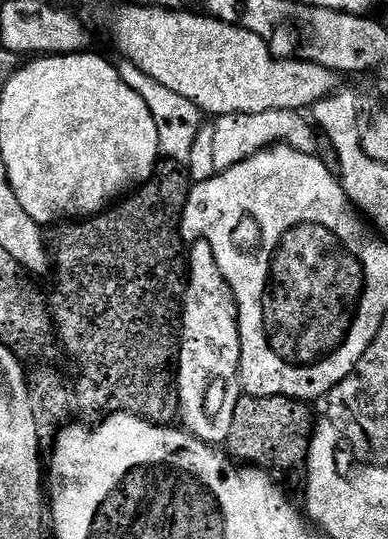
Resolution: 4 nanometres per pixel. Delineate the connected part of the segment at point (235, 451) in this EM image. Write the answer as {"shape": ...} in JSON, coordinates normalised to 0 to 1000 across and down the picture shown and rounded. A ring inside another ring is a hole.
{"shape":[[[624,733],[606,753],[603,781],[595,783],[588,844],[631,865],[727,876],[735,883],[753,876],[773,878],[786,866],[796,811],[812,790],[812,772],[796,766],[796,757],[789,744],[753,742],[747,735]]]}

